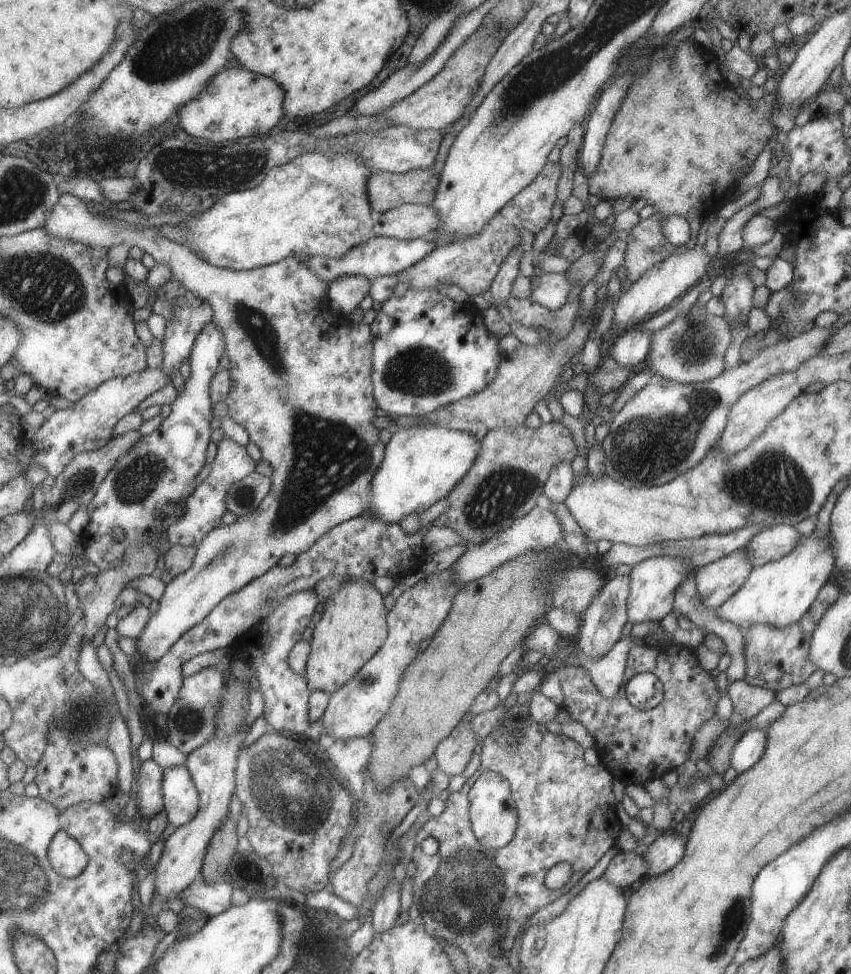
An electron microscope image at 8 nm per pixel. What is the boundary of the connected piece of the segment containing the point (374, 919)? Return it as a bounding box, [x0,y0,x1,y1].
[371,880,400,934]

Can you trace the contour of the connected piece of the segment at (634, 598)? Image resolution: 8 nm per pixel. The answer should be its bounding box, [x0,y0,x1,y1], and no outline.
[625,557,692,622]

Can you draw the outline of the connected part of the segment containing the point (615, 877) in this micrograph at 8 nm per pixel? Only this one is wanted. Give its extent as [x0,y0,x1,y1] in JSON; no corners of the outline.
[603,851,647,892]

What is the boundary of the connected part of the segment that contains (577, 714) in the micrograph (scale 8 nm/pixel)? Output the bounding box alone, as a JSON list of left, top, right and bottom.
[523,621,720,786]

